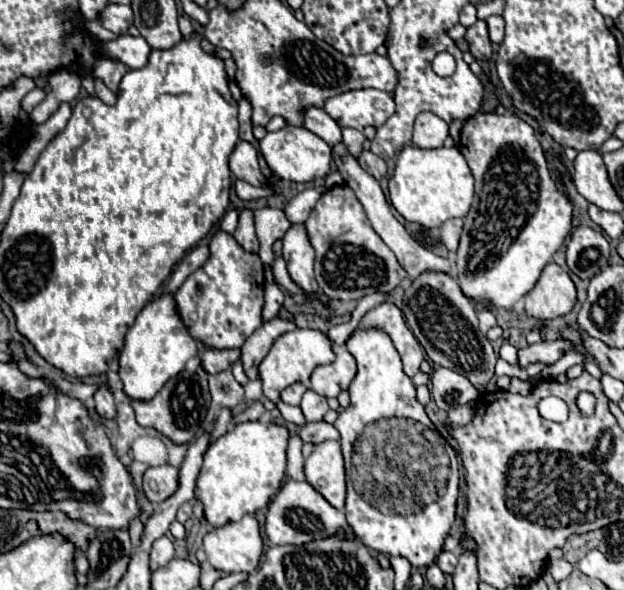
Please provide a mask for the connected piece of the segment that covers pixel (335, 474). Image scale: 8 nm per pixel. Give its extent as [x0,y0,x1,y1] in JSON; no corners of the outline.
[305,440,345,510]

